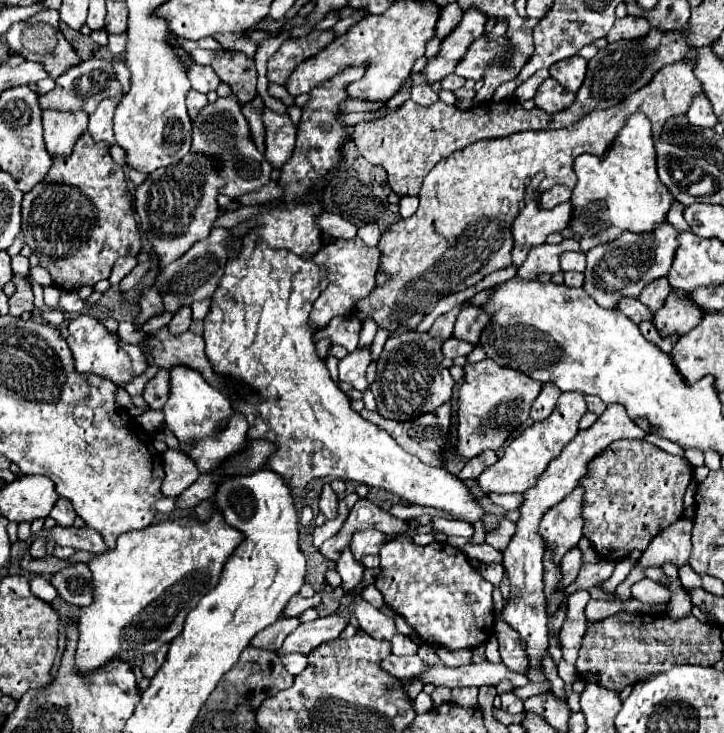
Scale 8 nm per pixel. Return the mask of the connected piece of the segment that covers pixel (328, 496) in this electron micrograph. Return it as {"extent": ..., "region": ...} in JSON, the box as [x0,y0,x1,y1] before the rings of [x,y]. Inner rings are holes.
{"extent":[320,483,338,521],"region":[[[328,483],[324,485],[322,495],[320,495],[320,511],[324,513],[324,517],[328,521],[332,521],[332,519],[338,517],[338,499],[336,499],[336,493],[332,493],[332,489],[330,489]]]}

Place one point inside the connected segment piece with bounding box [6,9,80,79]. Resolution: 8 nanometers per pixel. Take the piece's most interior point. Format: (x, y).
(39, 39)

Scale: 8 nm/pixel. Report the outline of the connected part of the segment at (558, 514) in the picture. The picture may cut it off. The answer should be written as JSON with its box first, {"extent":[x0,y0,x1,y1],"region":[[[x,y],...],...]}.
{"extent":[540,485,584,563],"region":[[[578,485],[564,501],[554,505],[540,523],[540,535],[546,543],[546,547],[554,549],[554,561],[560,563],[564,553],[578,545],[582,539],[582,497],[584,487]]]}

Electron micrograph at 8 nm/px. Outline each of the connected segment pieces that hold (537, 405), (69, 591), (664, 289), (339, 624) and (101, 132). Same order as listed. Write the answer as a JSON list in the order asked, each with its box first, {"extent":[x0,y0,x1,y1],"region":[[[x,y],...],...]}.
[{"extent":[530,383,562,423],"region":[[[544,383],[540,395],[536,397],[536,401],[534,401],[532,409],[530,409],[530,419],[532,419],[534,423],[538,423],[538,421],[544,421],[546,417],[550,417],[552,411],[554,411],[554,407],[556,407],[556,401],[558,401],[560,393],[562,393],[562,391],[556,389],[556,385]]]},{"extent":[52,563,94,607],"region":[[[76,563],[52,575],[52,585],[60,591],[66,603],[88,607],[94,601],[92,593],[92,573],[86,563]]]},{"extent":[638,277,670,311],"region":[[[662,277],[662,279],[654,281],[652,285],[648,285],[638,299],[644,305],[648,305],[652,311],[656,311],[656,309],[664,307],[664,301],[668,299],[668,291],[670,291],[670,283],[668,283],[666,277]]]},{"extent":[278,609,350,655],"region":[[[348,609],[338,615],[338,613],[332,613],[332,615],[326,615],[322,619],[314,619],[310,623],[302,623],[296,631],[292,631],[284,645],[280,647],[278,655],[284,655],[284,653],[304,653],[308,655],[312,649],[320,647],[324,641],[332,641],[332,639],[338,639],[342,629],[346,627],[350,619],[350,613]]]},{"extent":[88,99,116,143],"region":[[[104,99],[98,109],[90,115],[90,123],[88,123],[88,133],[92,135],[94,141],[106,141],[106,143],[114,143],[114,131],[112,131],[112,115],[116,109],[116,101],[112,99]]]}]

